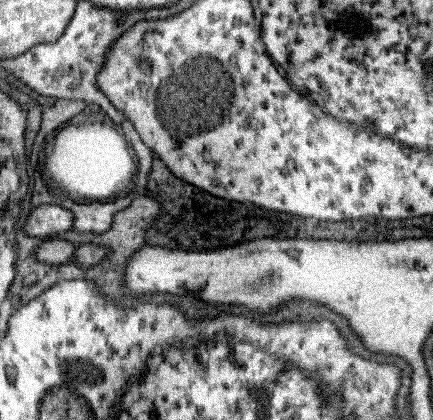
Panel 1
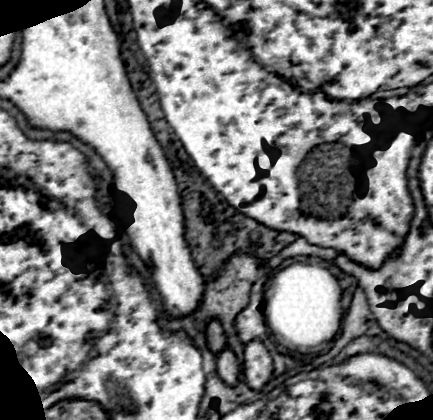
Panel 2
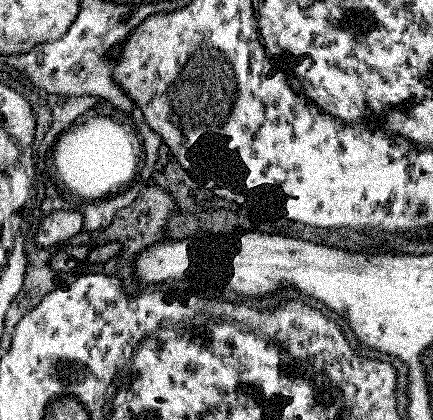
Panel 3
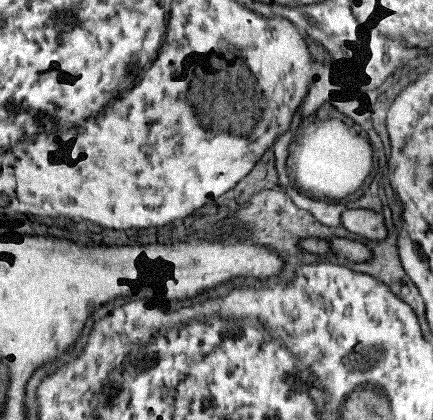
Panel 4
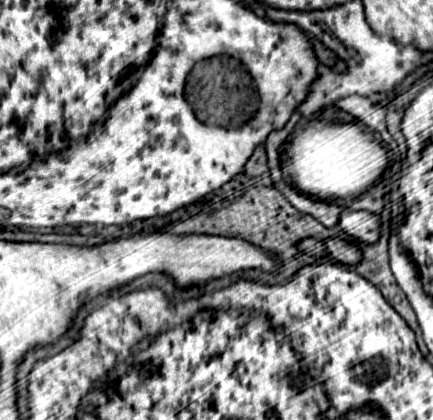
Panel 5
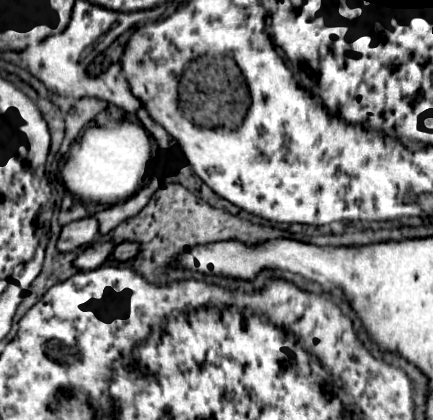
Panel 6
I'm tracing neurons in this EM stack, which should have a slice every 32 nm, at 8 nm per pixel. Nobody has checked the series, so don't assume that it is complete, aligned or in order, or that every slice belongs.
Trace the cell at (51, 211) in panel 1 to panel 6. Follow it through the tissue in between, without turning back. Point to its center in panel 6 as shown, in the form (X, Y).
(77, 233)

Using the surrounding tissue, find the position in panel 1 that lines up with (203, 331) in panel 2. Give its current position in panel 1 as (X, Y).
(107, 263)

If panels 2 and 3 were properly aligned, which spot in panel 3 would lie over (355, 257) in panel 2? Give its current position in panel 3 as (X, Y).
(124, 91)

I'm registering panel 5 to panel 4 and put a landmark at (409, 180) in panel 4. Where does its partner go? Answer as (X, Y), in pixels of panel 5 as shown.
(422, 184)

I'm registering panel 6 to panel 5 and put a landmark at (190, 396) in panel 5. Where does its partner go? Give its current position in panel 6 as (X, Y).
(246, 392)

